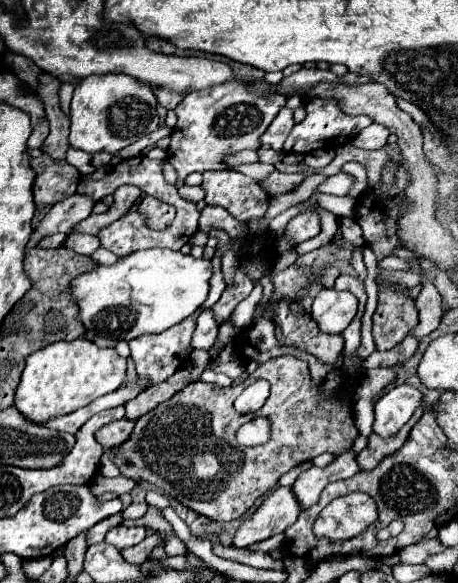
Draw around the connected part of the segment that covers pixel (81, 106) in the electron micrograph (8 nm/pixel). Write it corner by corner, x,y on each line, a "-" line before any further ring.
107,73
89,75
85,79
69,79
69,83
75,85
71,99
69,133
69,145
75,149
83,149
87,153
117,153
143,135
155,131
159,125
157,97
147,83
141,83
135,77
129,77
125,73

